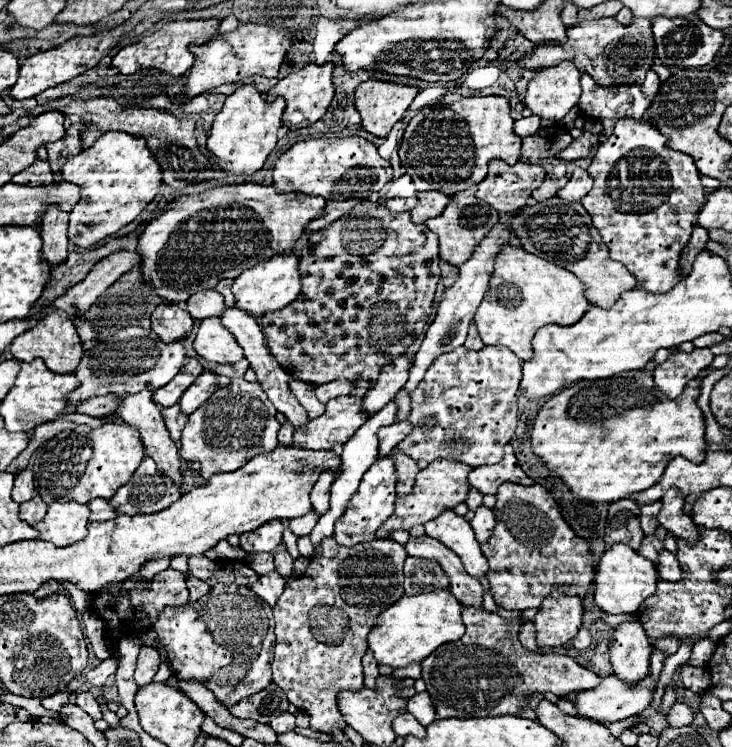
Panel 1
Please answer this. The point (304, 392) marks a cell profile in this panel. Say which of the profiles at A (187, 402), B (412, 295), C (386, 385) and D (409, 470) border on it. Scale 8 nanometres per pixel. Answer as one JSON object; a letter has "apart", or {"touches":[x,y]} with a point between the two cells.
{"A":"apart","B":{"touches":[304,381]},"C":"apart","D":"apart"}

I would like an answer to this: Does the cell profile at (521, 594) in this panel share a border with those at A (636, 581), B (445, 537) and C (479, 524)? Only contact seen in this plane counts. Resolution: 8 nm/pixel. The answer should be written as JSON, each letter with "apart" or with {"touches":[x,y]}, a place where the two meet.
{"A":{"touches":[595,574]},"B":{"touches":[486,559]},"C":{"touches":[494,527]}}

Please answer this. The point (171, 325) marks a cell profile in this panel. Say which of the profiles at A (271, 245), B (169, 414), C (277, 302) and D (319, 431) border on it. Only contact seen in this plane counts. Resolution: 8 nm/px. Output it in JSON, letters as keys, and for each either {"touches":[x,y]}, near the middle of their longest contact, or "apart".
{"A":{"touches":[174,303]},"B":"apart","C":"apart","D":"apart"}

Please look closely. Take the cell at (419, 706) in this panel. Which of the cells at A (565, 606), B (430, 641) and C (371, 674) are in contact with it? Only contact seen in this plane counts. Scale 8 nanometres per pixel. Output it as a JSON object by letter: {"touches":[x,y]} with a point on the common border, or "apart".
{"A":"apart","B":"apart","C":"apart"}

